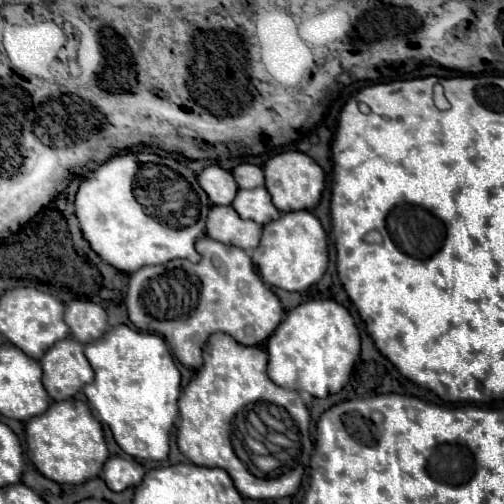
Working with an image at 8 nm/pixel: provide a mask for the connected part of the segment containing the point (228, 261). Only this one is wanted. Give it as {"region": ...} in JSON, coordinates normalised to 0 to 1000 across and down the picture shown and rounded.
{"region":[[[403,468],[391,476],[391,500],[403,508],[391,524],[355,512],[272,536],[256,552],[248,591],[268,647],[331,671],[351,714],[379,730],[403,722],[399,690],[419,659],[450,659],[486,687],[518,687],[562,631],[554,591],[506,540],[486,496]]]}

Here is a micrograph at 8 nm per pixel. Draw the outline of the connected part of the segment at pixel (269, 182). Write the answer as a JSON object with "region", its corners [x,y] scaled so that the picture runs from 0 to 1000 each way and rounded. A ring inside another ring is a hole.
{"region":[[[573,298],[573,302],[558,302],[546,306],[542,313],[534,313],[522,329],[526,341],[526,369],[542,393],[542,405],[558,417],[558,421],[577,421],[577,417],[621,417],[621,409],[633,401],[641,369],[645,369],[645,345],[641,333],[613,313],[601,302],[589,298]]]}

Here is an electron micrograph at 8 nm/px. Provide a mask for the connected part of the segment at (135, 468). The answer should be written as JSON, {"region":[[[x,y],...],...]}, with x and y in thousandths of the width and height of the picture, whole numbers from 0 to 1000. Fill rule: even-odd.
{"region":[[[220,905],[204,925],[204,952],[224,976],[244,976],[248,968],[276,964],[288,929],[272,913],[252,913],[240,905]]]}

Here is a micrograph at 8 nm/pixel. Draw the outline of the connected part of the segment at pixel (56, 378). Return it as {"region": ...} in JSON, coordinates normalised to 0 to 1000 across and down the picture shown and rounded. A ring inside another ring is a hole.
{"region":[[[141,667],[109,679],[77,718],[89,774],[105,794],[145,790],[185,754],[185,730],[165,702],[165,683]]]}

